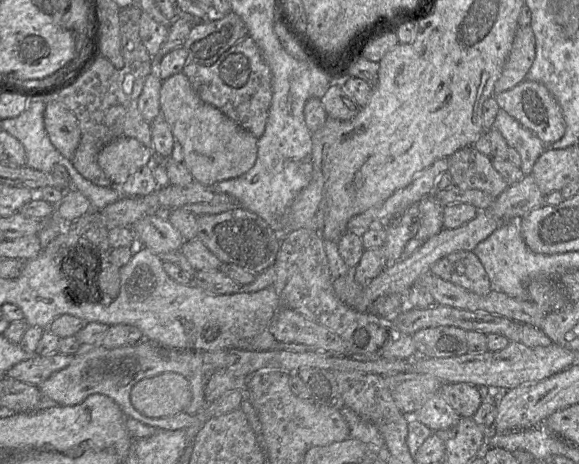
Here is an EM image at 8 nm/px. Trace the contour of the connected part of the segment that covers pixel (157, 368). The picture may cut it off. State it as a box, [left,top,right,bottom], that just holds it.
[38,338,206,430]

